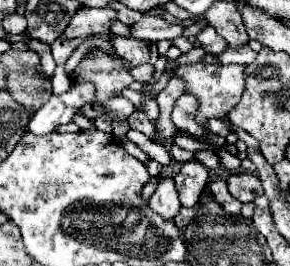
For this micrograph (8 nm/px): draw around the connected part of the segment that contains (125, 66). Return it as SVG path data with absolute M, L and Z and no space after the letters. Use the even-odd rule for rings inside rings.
M93 51L93 55L93 59L85 59L77 65L73 77L93 81L97 85L97 97L101 101L129 87L129 83L133 81L133 77L129 75L129 61L111 59L101 51Z

